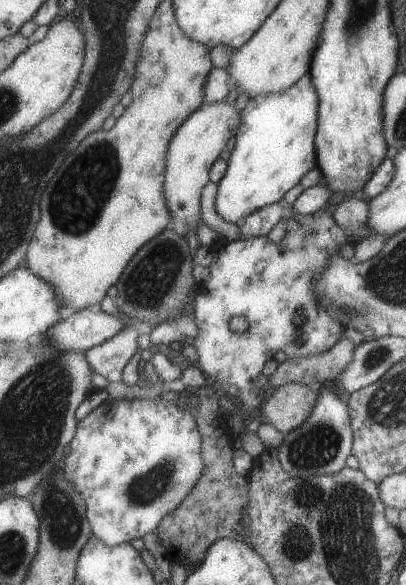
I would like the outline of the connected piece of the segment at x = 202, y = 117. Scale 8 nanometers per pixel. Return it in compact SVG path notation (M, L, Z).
M228 98L211 105L200 105L174 132L170 139L164 177L164 196L166 206L170 210L172 223L180 232L190 232L198 226L201 218L202 190L209 181L209 170L213 162L225 150L226 142L235 136L241 116L234 108L235 104L228 104Z

